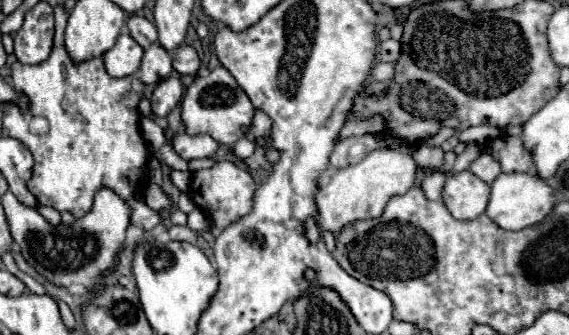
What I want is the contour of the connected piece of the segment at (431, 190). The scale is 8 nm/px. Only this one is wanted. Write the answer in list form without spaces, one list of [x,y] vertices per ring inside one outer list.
[[[434,171],[434,173],[426,175],[426,179],[422,181],[422,189],[424,189],[424,193],[428,195],[428,199],[436,201],[436,199],[440,199],[440,197],[442,197],[444,183],[446,183],[446,177],[444,177],[444,173],[440,173],[440,171]]]

